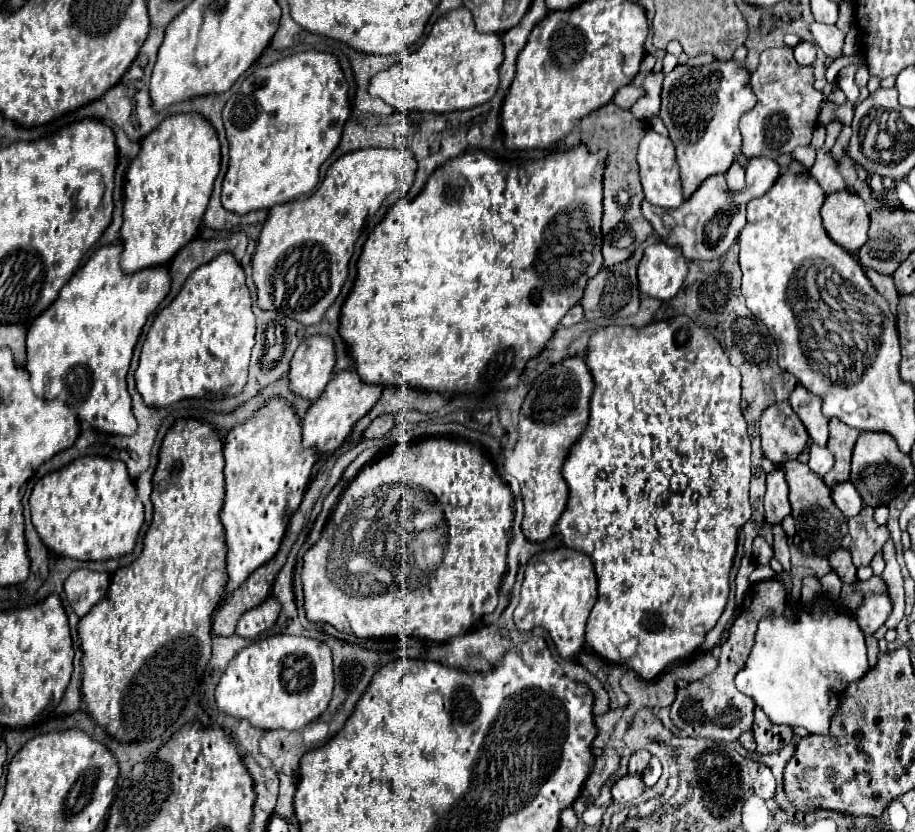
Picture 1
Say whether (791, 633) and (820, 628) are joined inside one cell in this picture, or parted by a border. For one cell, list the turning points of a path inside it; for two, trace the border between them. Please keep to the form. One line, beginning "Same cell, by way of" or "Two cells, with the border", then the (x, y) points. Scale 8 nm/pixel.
Same cell, by way of (806, 630)

